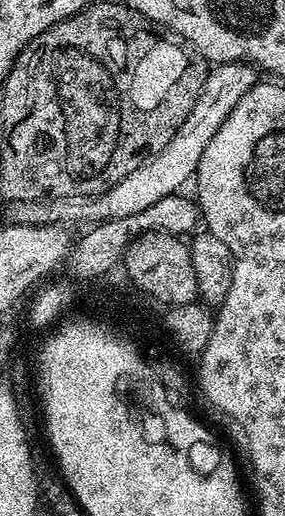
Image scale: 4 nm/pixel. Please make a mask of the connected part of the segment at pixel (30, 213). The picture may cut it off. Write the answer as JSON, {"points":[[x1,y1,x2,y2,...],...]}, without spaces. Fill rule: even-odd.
{"points":[[245,62,220,63,212,66,207,72,207,80,203,82,203,88,193,105,193,109,189,109,189,117,181,123,181,129,173,135,173,141,169,141,169,145,165,145,165,149,161,149,161,153,157,153,147,162,142,163,133,173,129,173,129,177,125,177,107,191,102,191,100,195,80,197,78,199,36,201,26,209,20,210,23,212,17,216,18,222,30,225,68,225,67,223,96,225,109,219,120,219,121,217,136,215,145,209,149,209,149,205,161,201,161,197,169,197,176,194,180,189,183,189,186,183,190,184,194,180,195,170,199,168,199,162,201,161,201,153,205,153,205,149,209,149,209,141,213,141,217,129,221,129,225,117,229,117,229,113,235,108,237,101,241,101,241,97,245,97,245,93,255,86,257,82,255,74,257,74,256,68,252,64]]}

